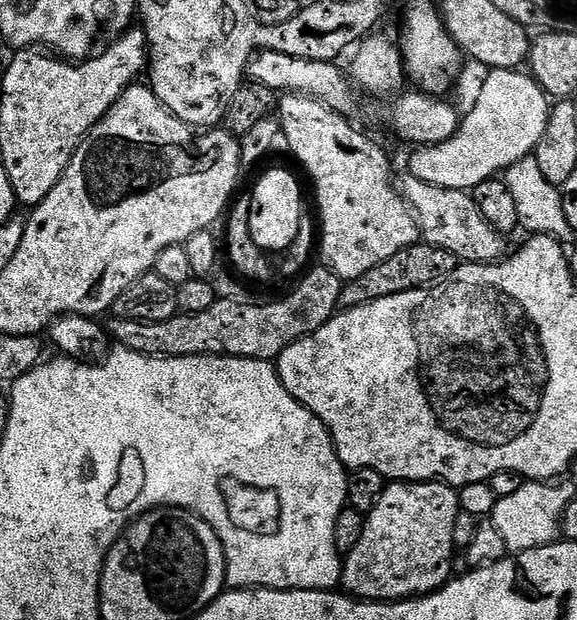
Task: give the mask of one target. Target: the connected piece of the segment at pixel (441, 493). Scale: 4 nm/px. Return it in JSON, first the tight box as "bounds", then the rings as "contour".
{"bounds":[341,481,458,601],"contour":[[[440,481],[390,483],[380,503],[365,514],[364,531],[342,562],[341,588],[364,601],[404,601],[425,597],[451,580],[450,564],[456,550],[452,527],[456,527],[458,489]]]}

